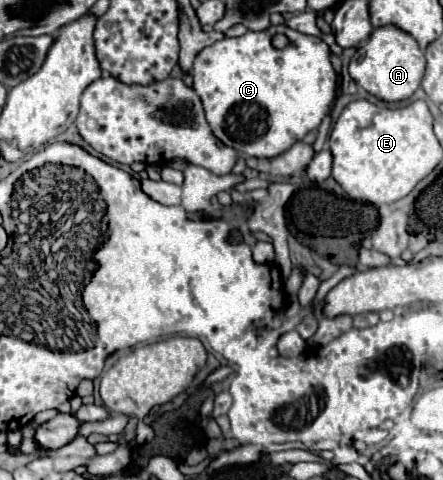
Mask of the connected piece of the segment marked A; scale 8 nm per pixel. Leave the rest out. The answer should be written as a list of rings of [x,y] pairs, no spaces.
[[[396,26],[376,28],[370,38],[358,46],[350,60],[350,76],[354,82],[384,102],[402,102],[410,98],[420,86],[424,68],[426,60],[418,42]]]

